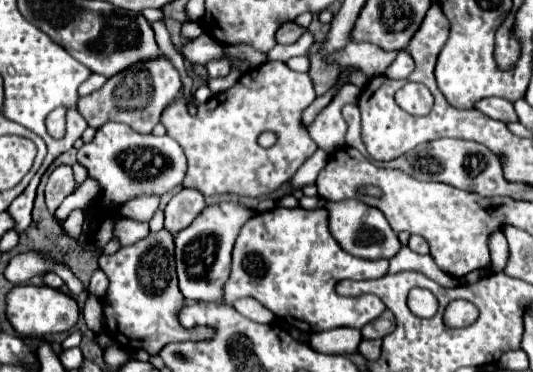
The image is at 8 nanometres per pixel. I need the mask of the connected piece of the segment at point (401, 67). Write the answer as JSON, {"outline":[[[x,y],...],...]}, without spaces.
{"outline":[[[400,52],[396,56],[396,60],[386,68],[386,76],[388,78],[408,78],[410,72],[414,70],[414,64],[412,64],[412,58],[408,52]]]}

